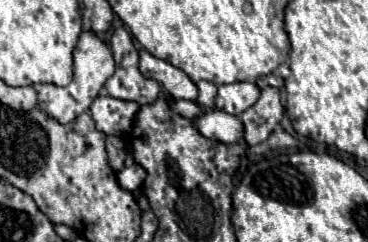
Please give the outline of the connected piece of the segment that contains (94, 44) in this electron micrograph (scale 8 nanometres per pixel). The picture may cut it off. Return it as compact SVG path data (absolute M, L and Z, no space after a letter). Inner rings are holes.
M84 30L80 34L80 40L78 40L76 48L74 48L74 80L68 86L62 86L62 88L54 86L54 84L38 86L38 106L48 116L58 120L60 124L68 124L76 116L80 116L82 112L86 112L90 108L90 104L98 96L104 82L112 76L112 72L114 72L114 58L112 58L110 46L98 34L94 34L90 30Z

